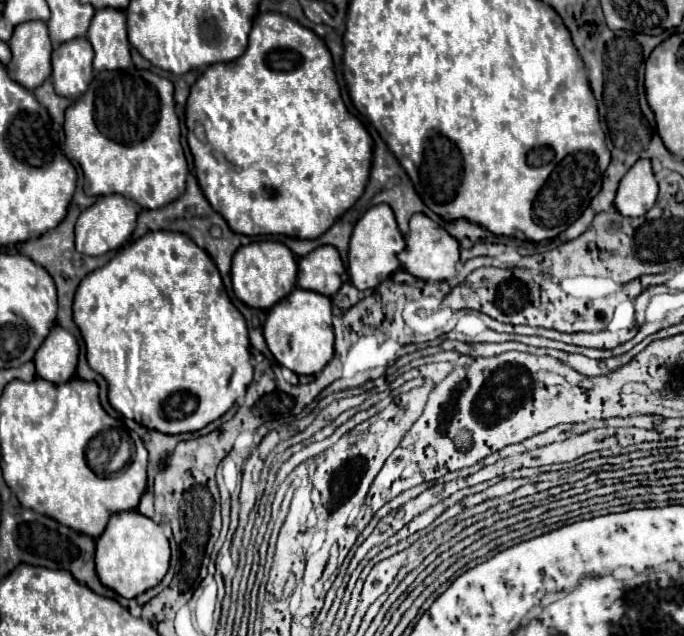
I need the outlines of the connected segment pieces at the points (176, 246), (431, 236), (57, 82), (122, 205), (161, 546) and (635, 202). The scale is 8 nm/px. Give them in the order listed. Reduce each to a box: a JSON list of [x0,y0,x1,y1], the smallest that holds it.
[[74,233,252,433],[400,213,458,281],[52,37,92,99],[76,195,136,255],[96,511,170,599],[614,159,658,217]]

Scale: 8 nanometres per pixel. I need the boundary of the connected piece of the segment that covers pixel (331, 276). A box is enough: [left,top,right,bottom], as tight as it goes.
[298,245,342,297]

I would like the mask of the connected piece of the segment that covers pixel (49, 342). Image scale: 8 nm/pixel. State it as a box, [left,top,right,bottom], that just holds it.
[34,325,78,385]

